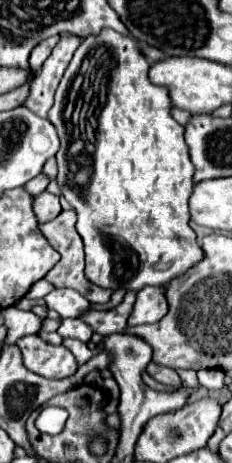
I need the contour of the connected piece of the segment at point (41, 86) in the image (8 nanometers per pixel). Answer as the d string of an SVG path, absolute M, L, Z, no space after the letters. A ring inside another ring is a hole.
M60 36L58 44L54 46L52 54L44 62L42 70L34 76L28 98L22 102L22 106L26 106L28 110L32 110L42 118L48 118L48 110L52 108L52 102L54 102L54 90L60 84L60 78L68 68L80 42L82 40L76 36Z

